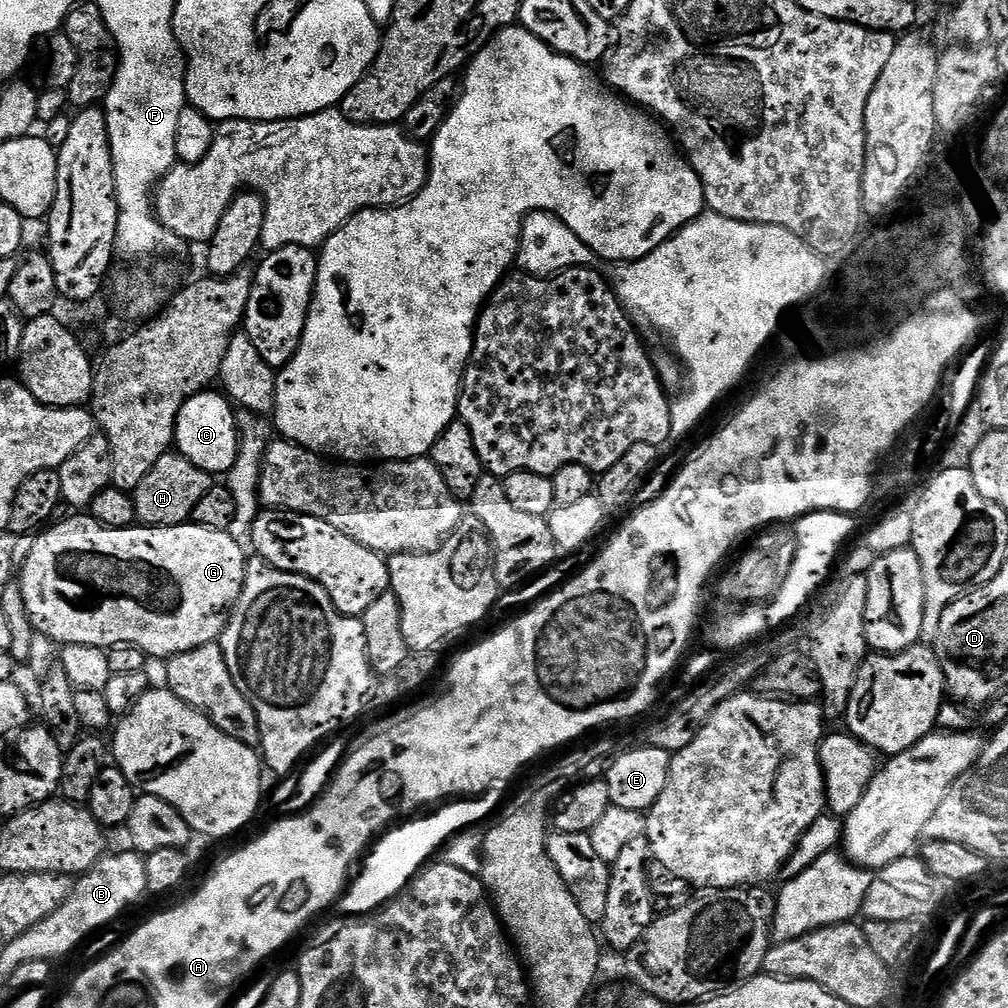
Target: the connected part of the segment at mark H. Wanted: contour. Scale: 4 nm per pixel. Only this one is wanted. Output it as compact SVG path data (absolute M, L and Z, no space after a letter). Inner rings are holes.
M169 450L162 454L162 458L158 458L158 462L154 462L150 474L142 478L142 483L132 493L137 521L145 528L187 524L194 514L194 506L198 506L199 500L206 495L206 490L212 488L213 483L213 473L198 470L194 462L190 462L175 450Z

